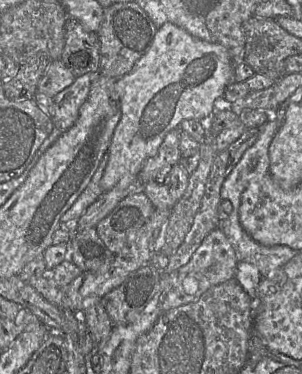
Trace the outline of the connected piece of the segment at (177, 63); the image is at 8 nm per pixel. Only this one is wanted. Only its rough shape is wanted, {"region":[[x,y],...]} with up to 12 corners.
{"region":[[171,22],[114,82],[103,191],[138,182],[233,81],[224,46]]}

